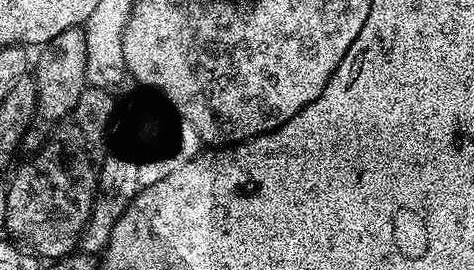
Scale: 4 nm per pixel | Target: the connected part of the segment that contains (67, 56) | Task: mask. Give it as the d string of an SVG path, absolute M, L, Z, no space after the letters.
M82 27L65 30L65 34L57 34L57 38L38 49L39 57L33 60L33 79L37 86L37 102L35 103L35 119L25 130L22 151L34 154L47 143L53 129L77 106L77 98L81 98L84 88L88 87L87 71L87 34Z

